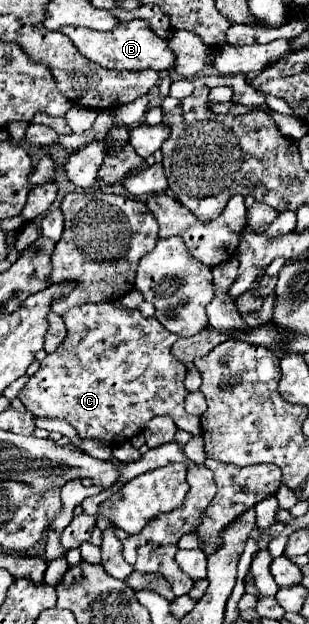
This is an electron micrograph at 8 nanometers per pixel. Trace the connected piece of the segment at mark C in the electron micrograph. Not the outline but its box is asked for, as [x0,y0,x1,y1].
[19,302,201,446]

